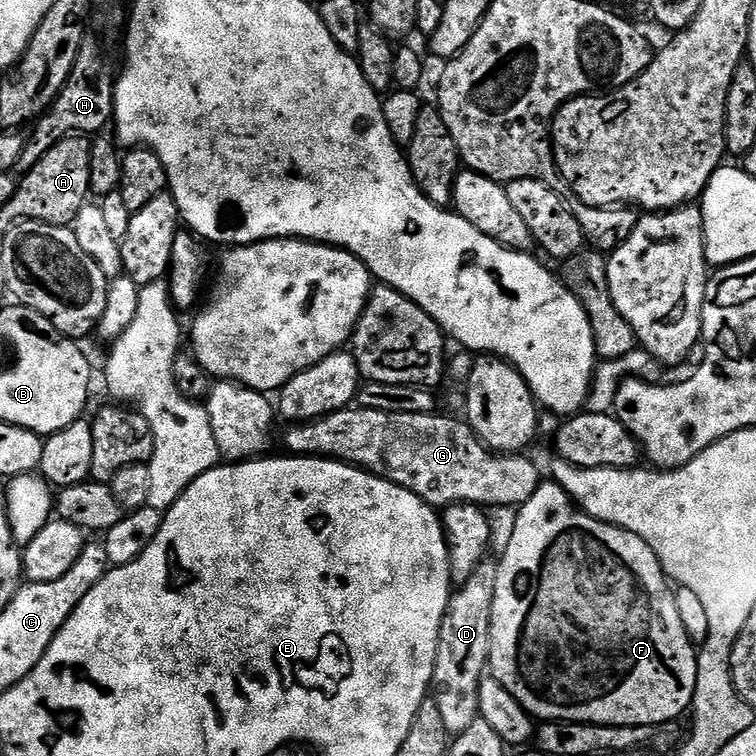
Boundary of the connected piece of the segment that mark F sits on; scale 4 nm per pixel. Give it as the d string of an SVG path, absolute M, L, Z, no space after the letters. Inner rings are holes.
M542 482L538 490L525 504L519 505L516 525L508 536L508 545L504 548L504 557L499 557L494 586L494 610L490 626L490 654L488 663L491 676L509 692L515 700L541 721L573 720L576 724L609 724L610 726L630 726L631 728L652 728L656 724L668 724L692 707L694 686L698 678L697 645L692 643L682 627L682 617L678 615L678 602L673 585L664 575L662 566L638 538L613 524L595 520L581 512L572 500L555 482Z

